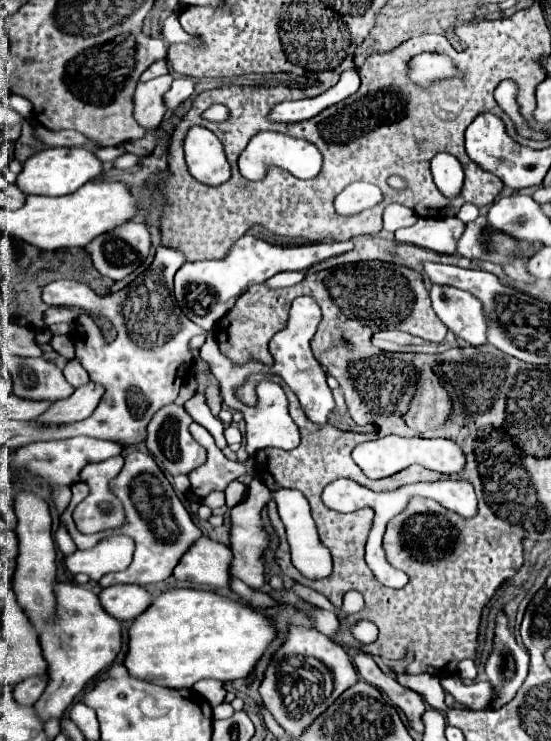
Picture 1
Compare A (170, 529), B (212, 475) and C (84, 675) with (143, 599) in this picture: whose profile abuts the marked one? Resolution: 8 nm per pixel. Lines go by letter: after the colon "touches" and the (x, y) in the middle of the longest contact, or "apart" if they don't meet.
A: touches (127, 583)
B: apart
C: touches (106, 610)

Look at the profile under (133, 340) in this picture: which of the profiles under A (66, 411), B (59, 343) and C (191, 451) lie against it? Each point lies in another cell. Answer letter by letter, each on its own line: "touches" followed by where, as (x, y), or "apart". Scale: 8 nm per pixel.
A: touches (83, 419)
B: touches (73, 345)
C: touches (153, 417)

